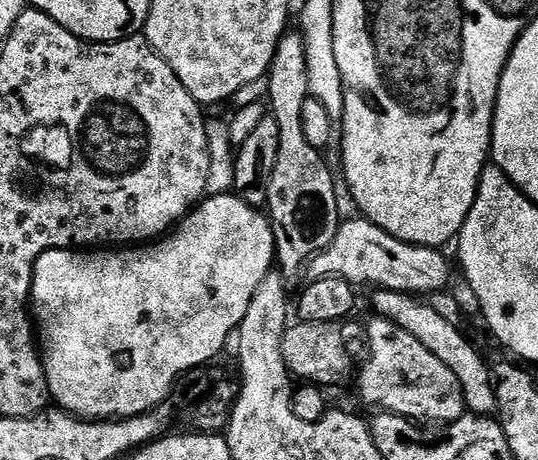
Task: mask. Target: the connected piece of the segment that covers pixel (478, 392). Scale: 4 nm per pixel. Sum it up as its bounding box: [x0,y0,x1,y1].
[372,289,496,416]

